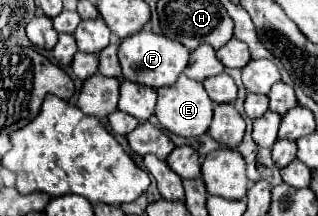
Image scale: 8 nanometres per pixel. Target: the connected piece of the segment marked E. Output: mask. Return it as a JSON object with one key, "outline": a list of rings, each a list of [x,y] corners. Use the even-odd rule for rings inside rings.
{"outline":[[[179,74],[177,82],[173,86],[159,88],[157,94],[159,94],[159,98],[157,98],[157,106],[155,106],[155,116],[159,118],[159,122],[165,130],[185,136],[185,138],[201,136],[209,130],[211,120],[213,120],[213,102],[207,96],[201,82],[195,82],[195,80],[187,78],[185,74]]]}

